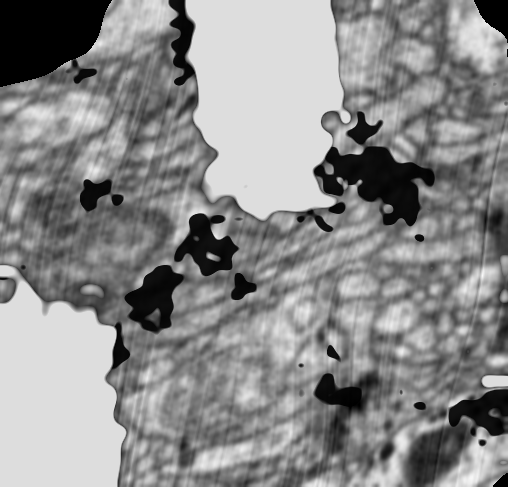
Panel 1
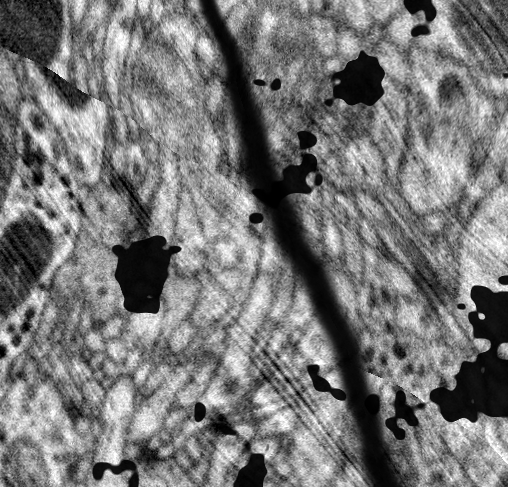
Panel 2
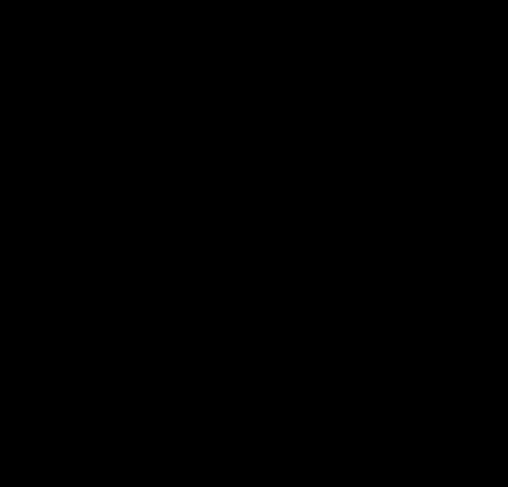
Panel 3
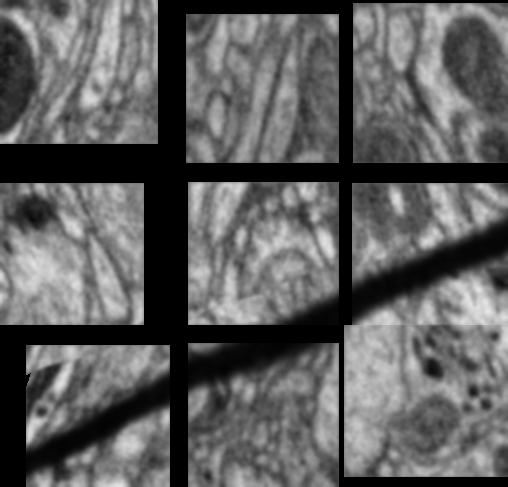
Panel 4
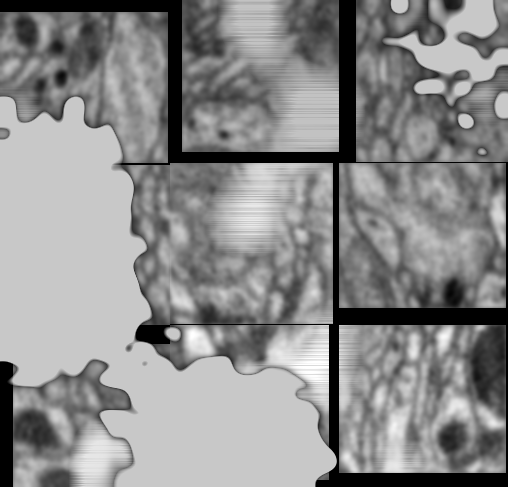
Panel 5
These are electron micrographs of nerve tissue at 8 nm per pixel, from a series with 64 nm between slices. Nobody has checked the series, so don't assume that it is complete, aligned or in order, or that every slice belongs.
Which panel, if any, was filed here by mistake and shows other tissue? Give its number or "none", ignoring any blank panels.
none

